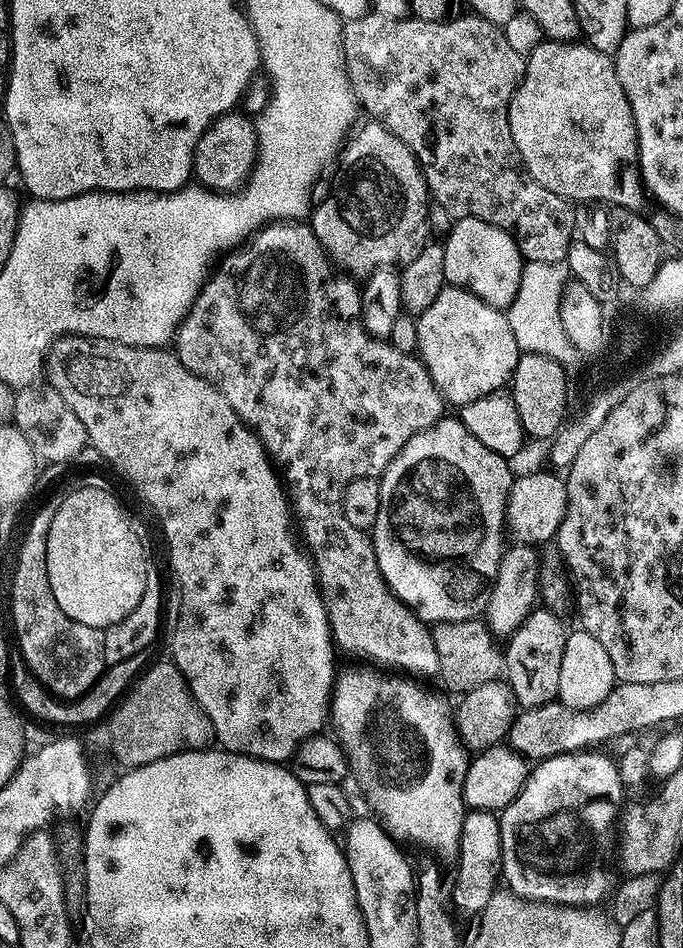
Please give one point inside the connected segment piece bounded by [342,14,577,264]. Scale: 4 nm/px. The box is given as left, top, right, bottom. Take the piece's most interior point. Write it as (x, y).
(444, 87)

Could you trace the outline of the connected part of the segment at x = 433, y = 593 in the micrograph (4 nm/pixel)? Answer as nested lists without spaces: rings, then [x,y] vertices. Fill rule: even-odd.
[[[441,418],[440,421],[436,424],[432,424],[426,430],[422,430],[410,438],[410,442],[406,442],[406,446],[403,450],[396,455],[395,458],[390,462],[390,466],[385,470],[383,476],[379,477],[380,489],[382,490],[382,510],[378,510],[378,522],[376,523],[375,528],[372,529],[370,535],[372,538],[372,544],[376,547],[376,557],[378,558],[378,570],[382,570],[382,578],[387,582],[388,589],[392,591],[395,596],[401,600],[409,611],[417,618],[423,621],[429,626],[437,626],[439,624],[450,624],[452,622],[462,622],[463,620],[471,620],[473,618],[479,617],[481,613],[487,609],[488,606],[488,596],[486,593],[489,591],[490,585],[495,581],[496,575],[498,574],[498,566],[502,562],[502,554],[504,553],[506,547],[506,541],[504,541],[504,536],[506,537],[506,517],[508,514],[508,495],[512,489],[513,474],[508,468],[508,462],[505,457],[494,454],[494,450],[490,450],[486,446],[482,446],[482,442],[478,442],[478,438],[474,438],[474,434],[470,434],[470,430],[466,430],[466,426],[463,424],[459,418]]]

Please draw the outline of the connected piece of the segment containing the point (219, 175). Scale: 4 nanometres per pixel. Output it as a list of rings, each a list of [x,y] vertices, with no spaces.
[[[243,111],[227,112],[208,128],[198,142],[192,159],[195,179],[203,187],[210,188],[216,193],[235,193],[243,189],[252,176],[259,150],[260,141],[256,138],[255,123]]]

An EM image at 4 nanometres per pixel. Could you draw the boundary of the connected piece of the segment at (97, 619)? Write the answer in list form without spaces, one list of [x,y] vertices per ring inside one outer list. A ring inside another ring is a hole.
[[[76,488],[50,516],[46,574],[62,614],[101,630],[122,622],[142,601],[150,573],[144,544],[126,509],[104,488]]]

